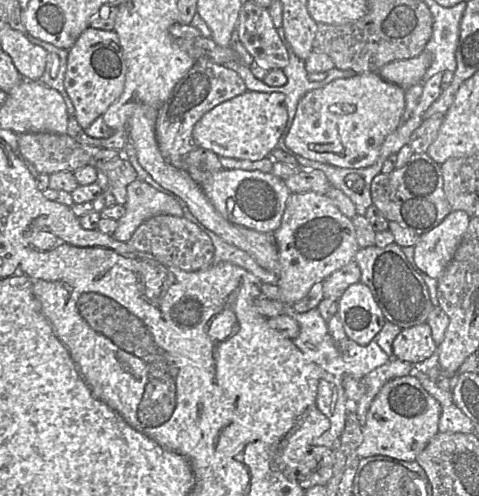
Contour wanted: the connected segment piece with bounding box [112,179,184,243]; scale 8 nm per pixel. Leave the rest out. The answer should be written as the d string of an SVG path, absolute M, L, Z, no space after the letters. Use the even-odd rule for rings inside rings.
M137 179L127 187L127 200L124 204L125 214L118 219L118 227L112 237L120 242L128 242L135 230L146 220L157 215L174 215L177 217L184 216L182 204L173 196L160 191L147 182Z

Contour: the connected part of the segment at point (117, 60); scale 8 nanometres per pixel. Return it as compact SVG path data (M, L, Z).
M88 27L68 49L64 88L72 102L75 118L81 129L88 128L120 97L126 69L124 52L114 30Z

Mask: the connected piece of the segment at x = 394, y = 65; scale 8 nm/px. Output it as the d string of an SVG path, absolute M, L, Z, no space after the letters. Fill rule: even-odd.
M424 51L414 58L389 63L380 69L378 74L384 80L406 90L416 84L423 84L425 73L432 60L432 55Z

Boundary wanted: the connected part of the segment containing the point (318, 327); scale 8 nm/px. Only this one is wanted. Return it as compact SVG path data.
M317 308L304 313L292 313L292 317L298 323L299 334L293 339L294 345L321 370L316 406L329 420L327 431L312 443L314 446L325 446L335 449L341 433L344 430L347 413L350 410L349 402L344 394L342 381L345 377L363 379L375 368L389 362L392 356L387 355L373 339L368 345L361 346L353 341L348 342L346 353L339 352L336 342L330 336L327 322L322 318Z

